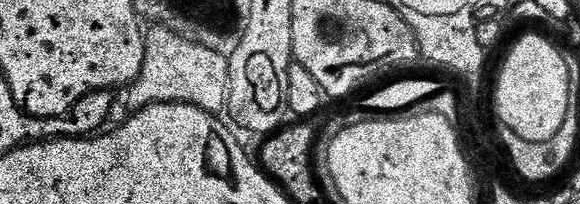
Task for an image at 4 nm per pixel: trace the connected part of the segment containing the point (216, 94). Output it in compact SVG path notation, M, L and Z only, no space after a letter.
M153 26L144 36L142 73L126 88L127 110L135 113L155 103L185 103L203 111L223 112L228 102L228 60L168 28Z

